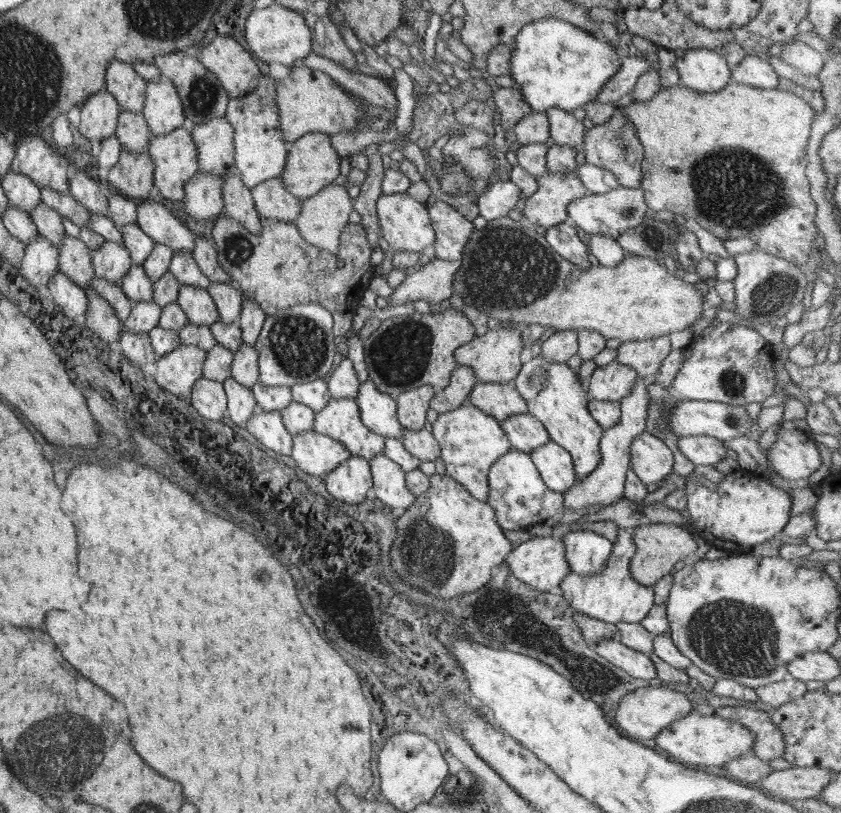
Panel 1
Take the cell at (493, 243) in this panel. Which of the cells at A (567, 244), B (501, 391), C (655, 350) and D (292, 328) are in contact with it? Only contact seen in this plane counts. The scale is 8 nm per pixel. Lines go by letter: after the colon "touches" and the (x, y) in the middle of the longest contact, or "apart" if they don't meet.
A: touches (561, 255)
B: apart
C: touches (644, 338)
D: apart

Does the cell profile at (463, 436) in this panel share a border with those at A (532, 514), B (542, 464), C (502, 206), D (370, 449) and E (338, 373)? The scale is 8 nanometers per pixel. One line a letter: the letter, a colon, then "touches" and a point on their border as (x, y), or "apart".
A: touches (488, 473)
B: apart
C: apart
D: apart
E: apart

